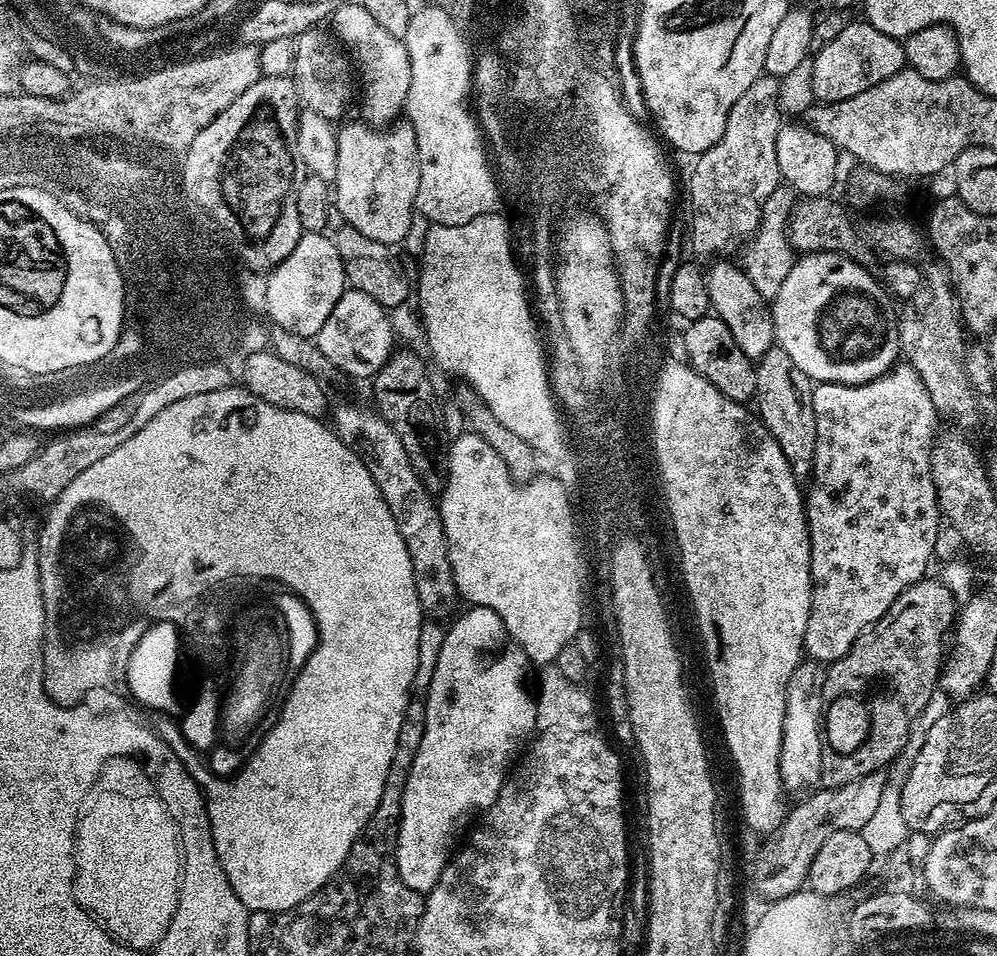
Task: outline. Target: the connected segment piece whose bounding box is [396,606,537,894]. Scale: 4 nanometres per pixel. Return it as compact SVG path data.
M479 606L467 610L469 612L462 613L453 622L452 629L449 627L444 633L433 680L424 700L426 730L422 734L412 769L408 771L402 798L400 833L396 839L396 869L402 882L406 882L410 890L421 894L431 892L436 885L462 833L473 823L474 817L489 808L494 798L498 798L506 779L506 769L521 751L520 743L524 739L527 741L537 731L536 701L530 686L528 690L528 684L524 681L524 675L530 669L528 657L494 610Z

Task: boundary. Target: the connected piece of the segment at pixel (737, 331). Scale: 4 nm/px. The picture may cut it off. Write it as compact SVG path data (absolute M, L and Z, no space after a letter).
M718 261L712 269L707 269L706 281L711 311L726 322L726 326L730 326L730 334L734 334L734 340L742 346L742 352L754 362L759 360L768 348L773 347L776 339L771 307L761 298L758 290L754 290L754 282L750 282L739 263Z

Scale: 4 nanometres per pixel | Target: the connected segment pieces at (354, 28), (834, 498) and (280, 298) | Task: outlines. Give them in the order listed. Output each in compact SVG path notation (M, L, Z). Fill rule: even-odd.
M362 2L340 4L335 8L336 5L330 12L330 25L333 28L331 31L350 53L351 59L360 63L360 72L364 75L363 119L373 126L387 125L410 90L408 47L404 45L401 37L386 30L386 26L382 26L382 22L378 22L378 18L374 18L374 14L370 14L370 10L366 10Z
M907 362L897 363L895 366L888 369L882 376L876 376L872 380L867 380L865 384L851 385L851 384L829 384L827 382L820 382L813 387L812 401L814 402L814 418L816 419L816 445L814 446L814 458L812 459L812 475L810 483L812 485L806 488L806 515L808 518L808 540L812 543L812 609L810 610L810 618L806 622L806 634L804 635L804 650L811 659L821 662L831 662L834 660L841 660L845 654L850 650L850 646L855 642L856 637L876 620L887 612L888 607L894 602L894 598L901 592L903 588L907 588L909 584L915 584L917 580L925 575L924 572L928 568L928 563L932 560L932 551L936 548L936 527L942 524L942 513L940 505L936 503L936 487L932 481L932 473L928 470L928 458L932 455L932 442L938 435L938 428L935 428L938 413L934 402L930 398L930 394L923 390L918 390L918 381L916 379L916 371L913 370L912 365Z
M304 234L297 245L290 249L288 257L270 271L270 321L277 329L285 328L297 332L300 336L315 337L345 289L344 267L335 243L329 237L327 240L324 234Z

